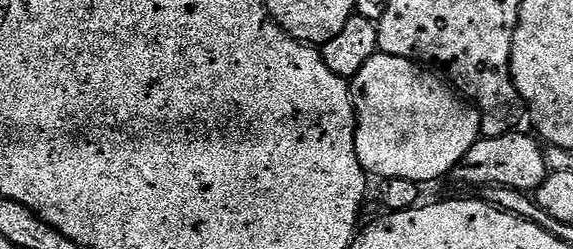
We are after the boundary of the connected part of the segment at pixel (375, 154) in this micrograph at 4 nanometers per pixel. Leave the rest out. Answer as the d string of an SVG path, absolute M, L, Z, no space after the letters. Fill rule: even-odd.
M378 51L365 64L363 71L352 77L351 92L355 110L353 150L362 170L374 178L394 177L418 183L448 178L459 159L463 159L463 155L467 155L467 151L471 151L473 144L481 137L481 115L476 108L458 96L436 72L418 65L416 61Z

